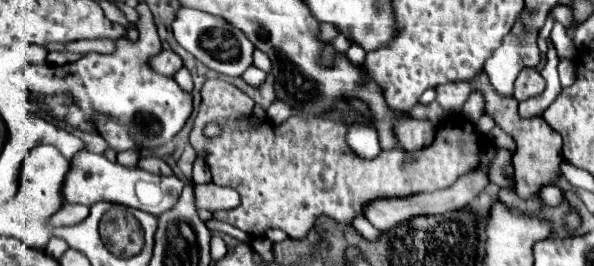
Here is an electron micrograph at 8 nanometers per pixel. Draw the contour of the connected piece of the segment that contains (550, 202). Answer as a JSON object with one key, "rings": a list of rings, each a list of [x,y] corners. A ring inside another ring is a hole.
{"rings":[[[554,186],[544,187],[541,190],[541,207],[554,208],[560,204],[563,199],[563,192]]]}

